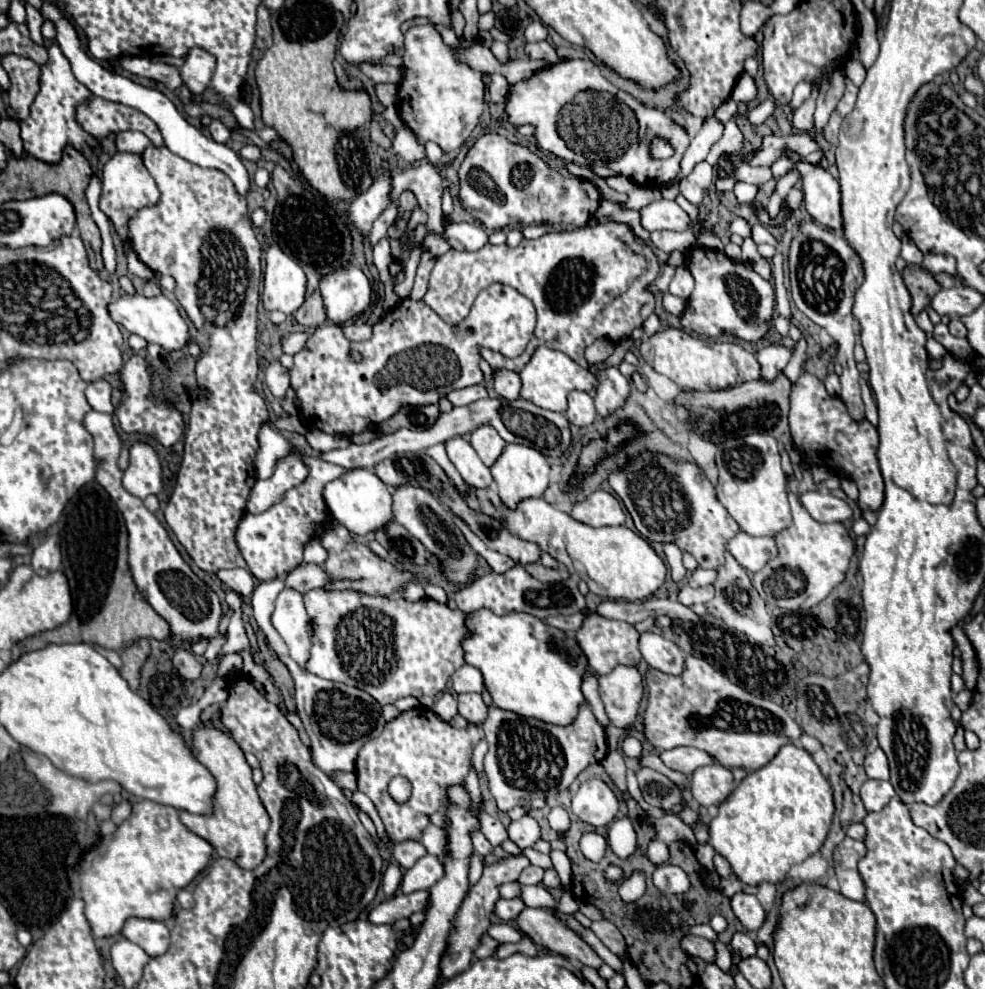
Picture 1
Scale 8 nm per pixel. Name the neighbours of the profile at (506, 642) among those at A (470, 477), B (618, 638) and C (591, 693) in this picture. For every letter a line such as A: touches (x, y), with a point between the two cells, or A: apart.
A: apart
B: touches (582, 650)
C: touches (581, 683)

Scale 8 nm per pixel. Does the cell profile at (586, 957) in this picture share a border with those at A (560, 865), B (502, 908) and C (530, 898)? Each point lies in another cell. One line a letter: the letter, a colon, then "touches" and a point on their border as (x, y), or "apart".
A: apart
B: touches (518, 913)
C: touches (541, 908)

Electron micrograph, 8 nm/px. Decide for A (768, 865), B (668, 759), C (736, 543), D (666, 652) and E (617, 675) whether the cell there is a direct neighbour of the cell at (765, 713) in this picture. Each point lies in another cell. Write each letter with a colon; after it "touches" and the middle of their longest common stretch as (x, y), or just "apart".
A: touches (773, 757)
B: touches (690, 746)
C: apart
D: touches (670, 673)
E: touches (644, 687)

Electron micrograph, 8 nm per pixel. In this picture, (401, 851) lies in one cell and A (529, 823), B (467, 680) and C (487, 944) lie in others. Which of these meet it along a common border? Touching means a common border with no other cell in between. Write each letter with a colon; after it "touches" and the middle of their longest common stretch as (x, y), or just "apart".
A: apart
B: apart
C: apart

